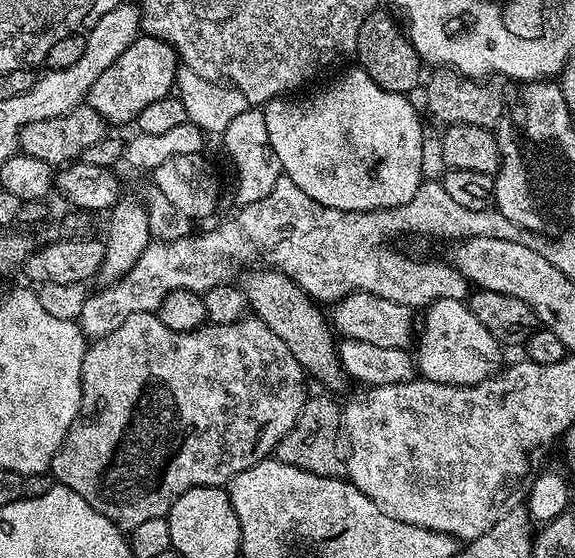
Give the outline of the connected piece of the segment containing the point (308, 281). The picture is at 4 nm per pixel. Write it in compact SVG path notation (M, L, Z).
M282 175L275 187L271 187L271 195L263 195L255 203L247 203L236 210L234 217L226 219L222 225L209 229L206 233L198 232L183 239L174 241L154 240L139 256L138 262L113 284L106 284L98 293L90 292L83 303L83 311L79 318L82 333L86 338L96 339L111 335L123 319L133 313L157 313L164 306L165 298L171 293L186 289L192 293L204 295L208 289L228 282L233 273L233 265L253 267L260 263L270 269L279 269L286 273L298 287L309 294L318 303L336 303L348 293L370 293L383 299L391 299L395 303L403 303L410 307L428 307L439 299L459 299L465 301L471 292L470 282L452 265L441 261L412 261L385 244L392 237L401 237L404 233L426 233L429 237L494 237L508 241L520 241L523 231L511 219L498 213L496 208L485 210L468 210L460 206L447 195L440 180L422 180L419 191L405 205L394 209L376 209L366 213L344 213L335 207L323 207L323 203L315 203L307 191L295 187L290 177Z

